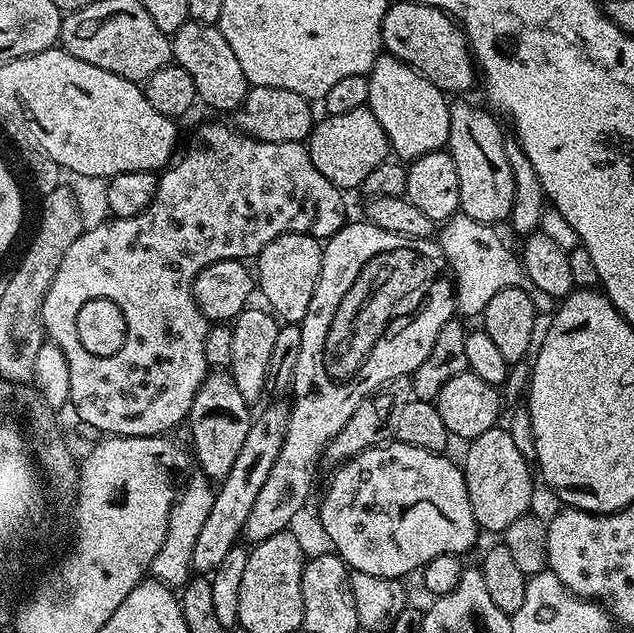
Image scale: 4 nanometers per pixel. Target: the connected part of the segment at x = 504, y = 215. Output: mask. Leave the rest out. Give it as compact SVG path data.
M454 102L449 109L449 142L447 144L447 150L449 156L455 161L455 173L459 173L459 201L461 202L459 211L460 214L471 217L475 221L480 223L488 223L490 225L501 225L508 220L511 209L513 208L513 198L515 197L515 177L513 176L513 170L511 169L511 161L507 161L507 149L505 148L505 141L507 135L506 132L501 132L501 127L484 111L481 107L472 107L469 103L456 103Z

